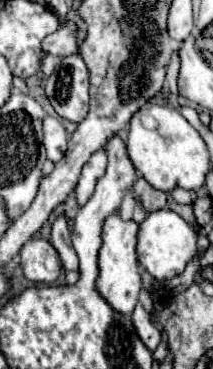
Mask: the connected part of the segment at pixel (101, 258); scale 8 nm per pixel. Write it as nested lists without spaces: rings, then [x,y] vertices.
[[[113,213],[105,219],[103,223],[103,245],[98,254],[99,275],[95,283],[97,291],[101,297],[117,311],[123,315],[133,313],[137,305],[137,297],[141,291],[141,277],[139,277],[139,263],[135,257],[135,243],[137,243],[137,229],[139,225],[129,219],[123,221],[119,213]]]

